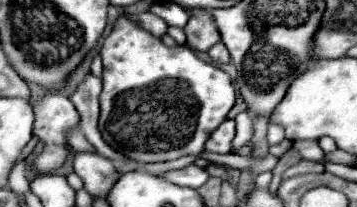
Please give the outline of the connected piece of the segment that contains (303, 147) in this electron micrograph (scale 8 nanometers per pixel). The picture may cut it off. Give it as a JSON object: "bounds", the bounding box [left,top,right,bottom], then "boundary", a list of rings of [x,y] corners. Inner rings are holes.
{"bounds":[293,141,325,163],"boundary":[[[295,141],[293,145],[301,153],[303,159],[311,159],[311,161],[319,161],[319,163],[325,161],[325,153],[317,141]]]}

